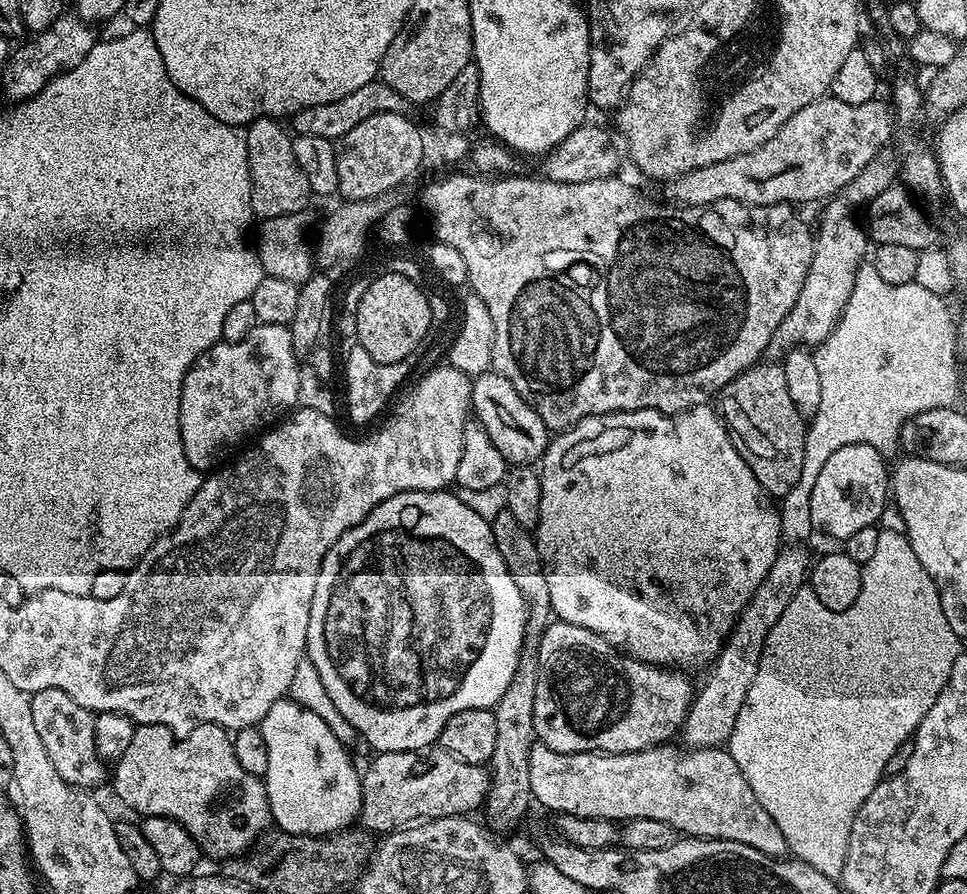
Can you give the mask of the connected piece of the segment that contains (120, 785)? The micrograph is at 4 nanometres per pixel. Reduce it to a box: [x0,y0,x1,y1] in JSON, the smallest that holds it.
[110,724,272,862]

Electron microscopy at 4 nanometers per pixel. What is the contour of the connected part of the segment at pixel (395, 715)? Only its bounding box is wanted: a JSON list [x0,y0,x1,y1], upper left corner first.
[306,491,525,752]

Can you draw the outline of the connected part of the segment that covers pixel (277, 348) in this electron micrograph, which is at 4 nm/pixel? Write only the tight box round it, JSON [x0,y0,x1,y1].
[180,324,299,474]

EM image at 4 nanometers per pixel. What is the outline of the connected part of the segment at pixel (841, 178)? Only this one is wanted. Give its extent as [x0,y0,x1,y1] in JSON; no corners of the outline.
[663,94,894,208]

